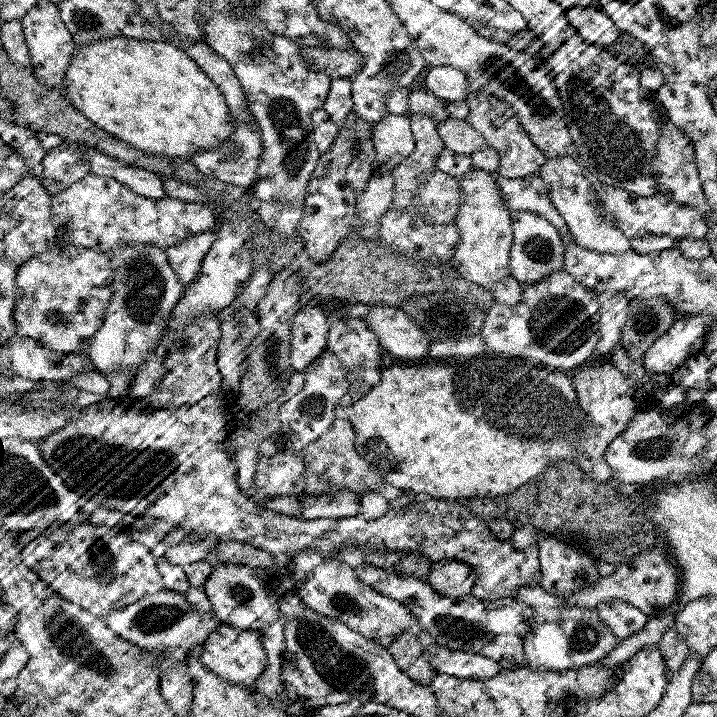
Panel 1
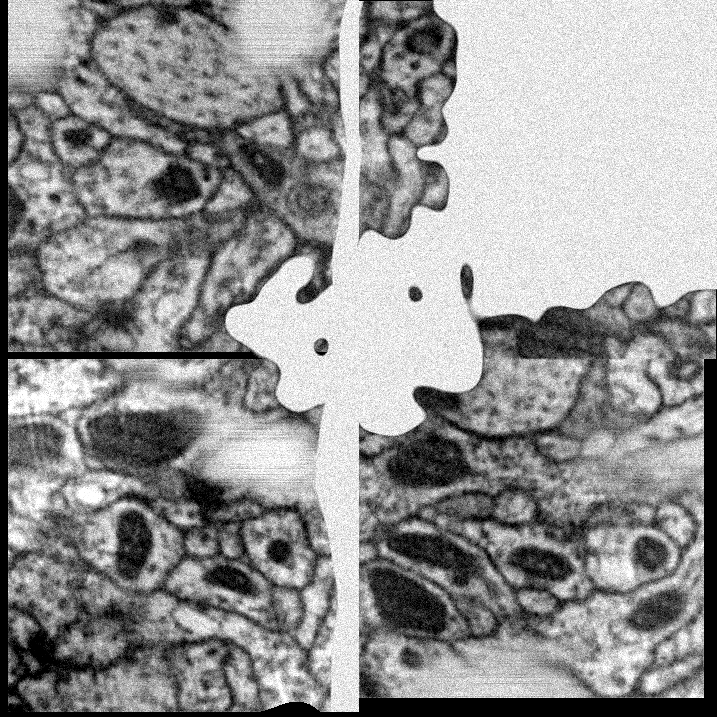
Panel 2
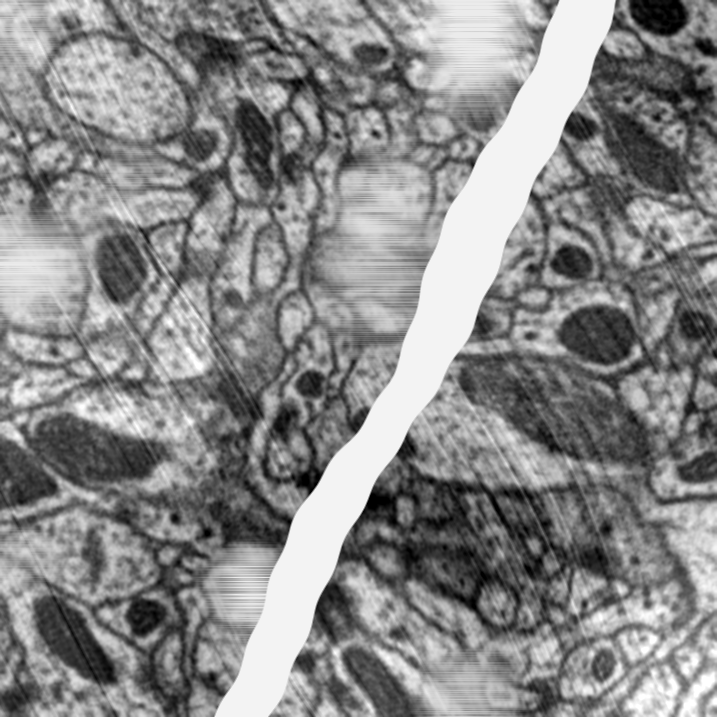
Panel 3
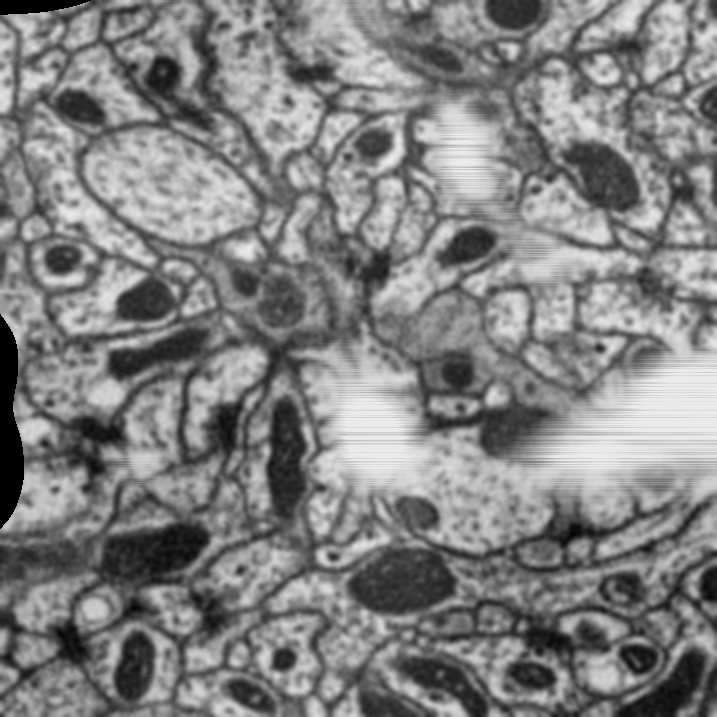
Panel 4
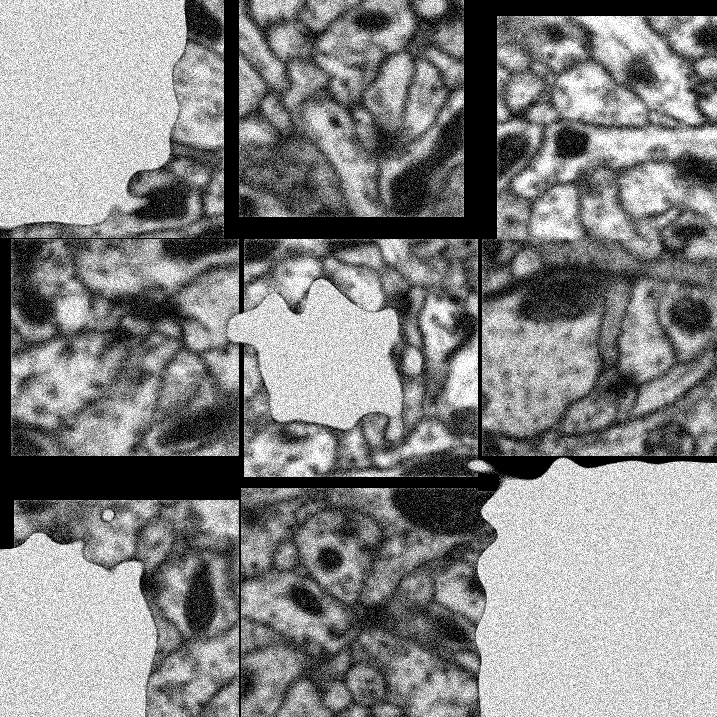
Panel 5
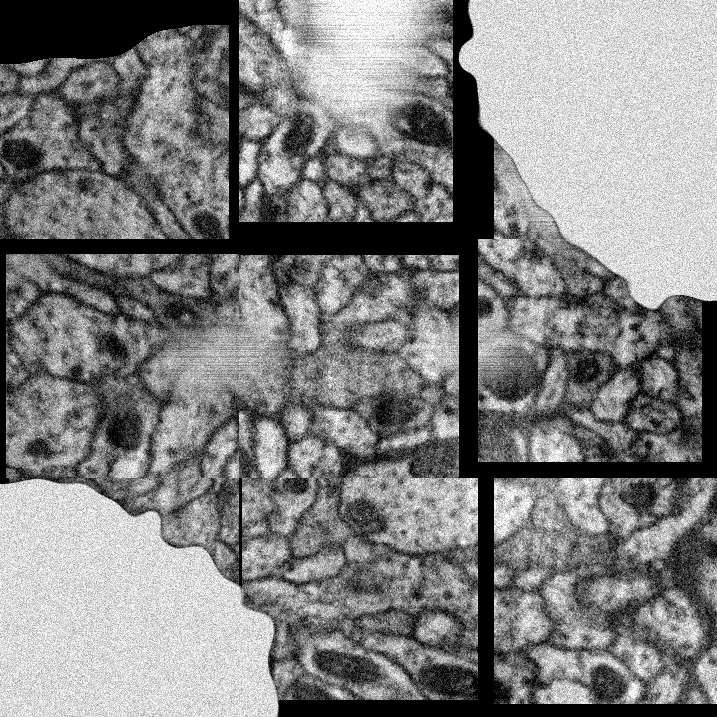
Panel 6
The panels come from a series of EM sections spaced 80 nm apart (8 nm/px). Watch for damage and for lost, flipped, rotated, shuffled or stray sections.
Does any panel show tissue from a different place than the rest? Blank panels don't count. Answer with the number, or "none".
none

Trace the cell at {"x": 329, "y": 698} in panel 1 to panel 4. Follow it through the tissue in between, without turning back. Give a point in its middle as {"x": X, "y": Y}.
{"x": 368, "y": 711}

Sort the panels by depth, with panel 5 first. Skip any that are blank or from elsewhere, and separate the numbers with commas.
5, 4, 2, 6, 1, 3

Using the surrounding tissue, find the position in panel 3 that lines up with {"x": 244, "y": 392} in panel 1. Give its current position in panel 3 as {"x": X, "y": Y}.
{"x": 241, "y": 373}

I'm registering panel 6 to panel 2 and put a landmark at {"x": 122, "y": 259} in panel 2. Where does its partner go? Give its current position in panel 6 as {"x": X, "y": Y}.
{"x": 68, "y": 425}

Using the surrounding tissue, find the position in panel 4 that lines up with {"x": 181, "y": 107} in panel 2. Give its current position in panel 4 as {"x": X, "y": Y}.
{"x": 160, "y": 221}

